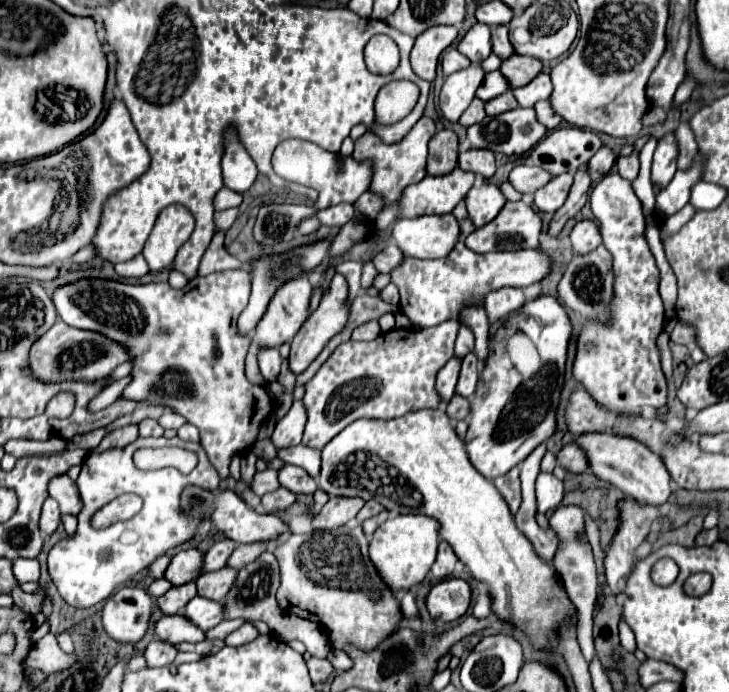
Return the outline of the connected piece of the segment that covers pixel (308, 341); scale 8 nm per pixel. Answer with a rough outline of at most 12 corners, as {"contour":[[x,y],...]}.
{"contour":[[336,273],[290,349],[302,373],[348,321],[348,283]]}

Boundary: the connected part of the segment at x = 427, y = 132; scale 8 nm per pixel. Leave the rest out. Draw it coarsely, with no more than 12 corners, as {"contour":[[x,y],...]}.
{"contour":[[432,119],[404,141],[384,143],[366,131],[356,161],[372,161],[372,187],[384,205],[426,177]]}

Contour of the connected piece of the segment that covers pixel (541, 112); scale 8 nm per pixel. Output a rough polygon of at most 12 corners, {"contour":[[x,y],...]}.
{"contour":[[550,99],[536,103],[538,121],[550,131],[562,123]]}

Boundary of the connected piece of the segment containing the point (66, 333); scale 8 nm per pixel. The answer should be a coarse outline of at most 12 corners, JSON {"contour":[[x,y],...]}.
{"contour":[[58,319],[32,345],[44,383],[96,383],[128,353]]}

